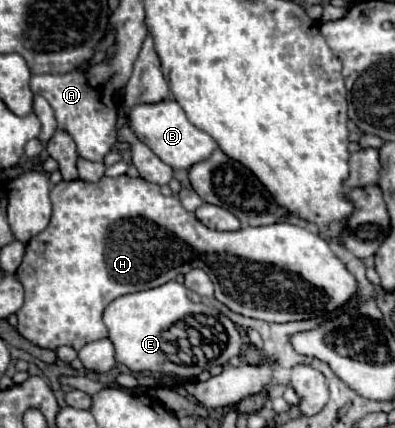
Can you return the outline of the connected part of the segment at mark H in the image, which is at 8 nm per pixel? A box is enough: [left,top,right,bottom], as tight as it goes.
[17,174,359,350]

